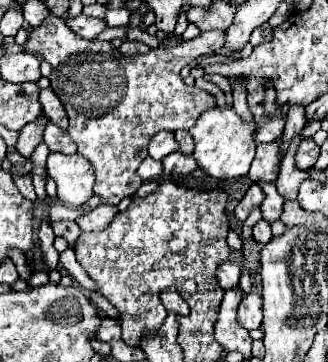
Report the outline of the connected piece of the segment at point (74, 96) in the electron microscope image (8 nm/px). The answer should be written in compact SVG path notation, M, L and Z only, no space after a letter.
M48 16L40 28L32 32L32 38L26 42L28 52L40 52L46 62L52 66L50 86L64 104L66 112L70 114L68 134L78 146L78 154L88 158L96 168L96 184L94 194L100 196L100 204L118 206L122 198L132 196L140 186L142 178L138 176L140 162L148 156L148 142L154 134L162 130L178 130L190 128L198 120L198 116L216 106L216 98L205 90L198 88L183 88L183 78L180 71L188 62L194 62L198 56L212 54L214 50L224 46L224 32L222 30L208 30L192 40L184 40L174 46L160 46L150 50L148 54L136 54L134 58L122 58L122 54L110 42L98 40L84 40L68 26L64 26L62 18Z

